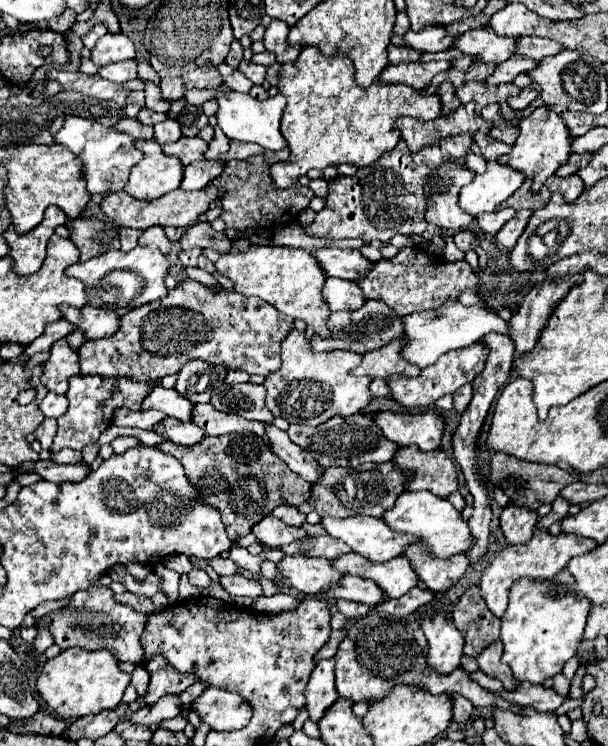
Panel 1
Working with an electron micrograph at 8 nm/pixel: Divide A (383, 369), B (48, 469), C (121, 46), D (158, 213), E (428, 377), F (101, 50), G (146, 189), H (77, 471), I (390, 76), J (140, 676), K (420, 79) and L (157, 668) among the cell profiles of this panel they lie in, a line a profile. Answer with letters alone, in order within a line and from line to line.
A
B H
C F
D
E
G
I K
J
L

